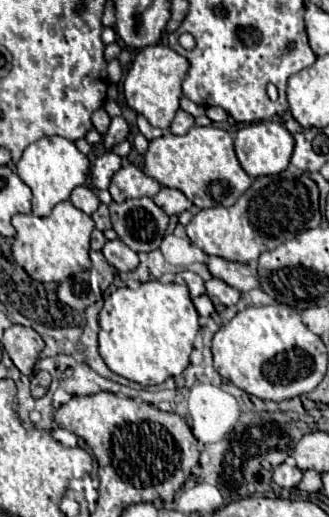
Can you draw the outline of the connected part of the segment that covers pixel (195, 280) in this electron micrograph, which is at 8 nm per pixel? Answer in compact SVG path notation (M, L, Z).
M179 272L175 276L175 282L177 284L185 284L189 288L189 292L191 292L191 298L197 298L197 296L203 296L205 294L203 280L197 274L193 274L193 272Z

